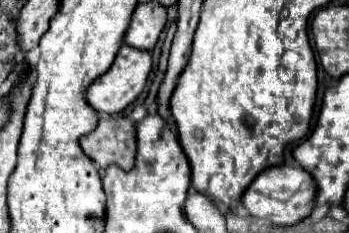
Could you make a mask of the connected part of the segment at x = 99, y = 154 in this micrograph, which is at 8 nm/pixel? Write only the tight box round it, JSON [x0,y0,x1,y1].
[80,117,136,171]

